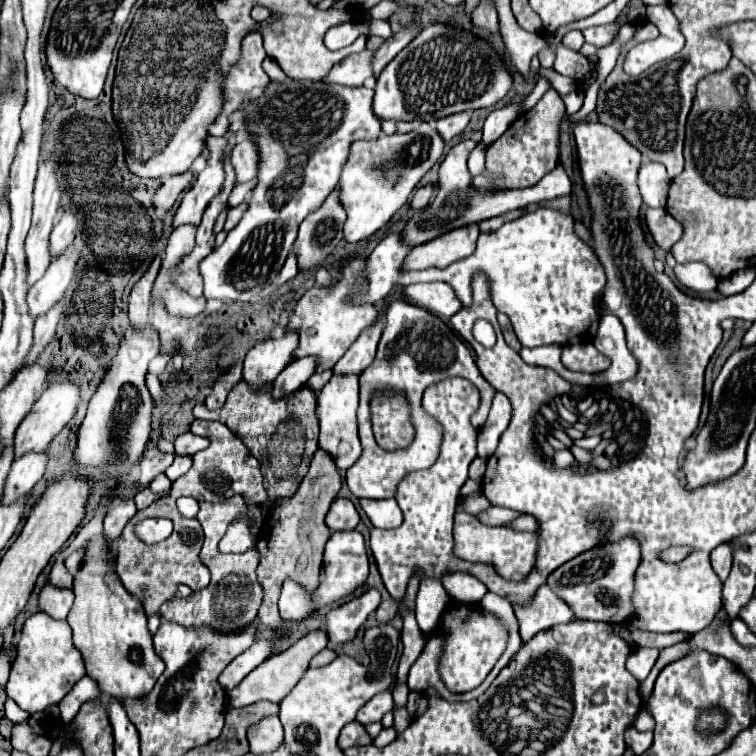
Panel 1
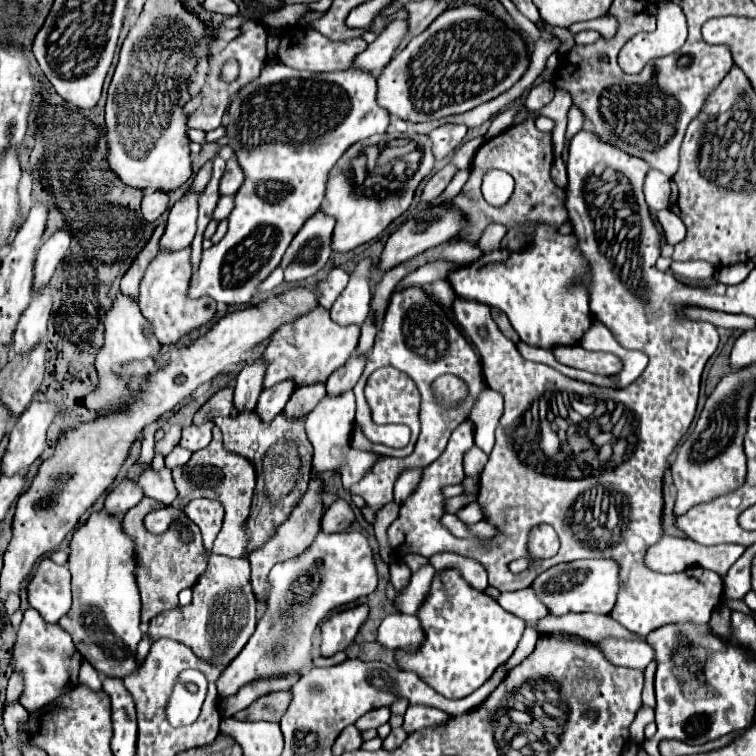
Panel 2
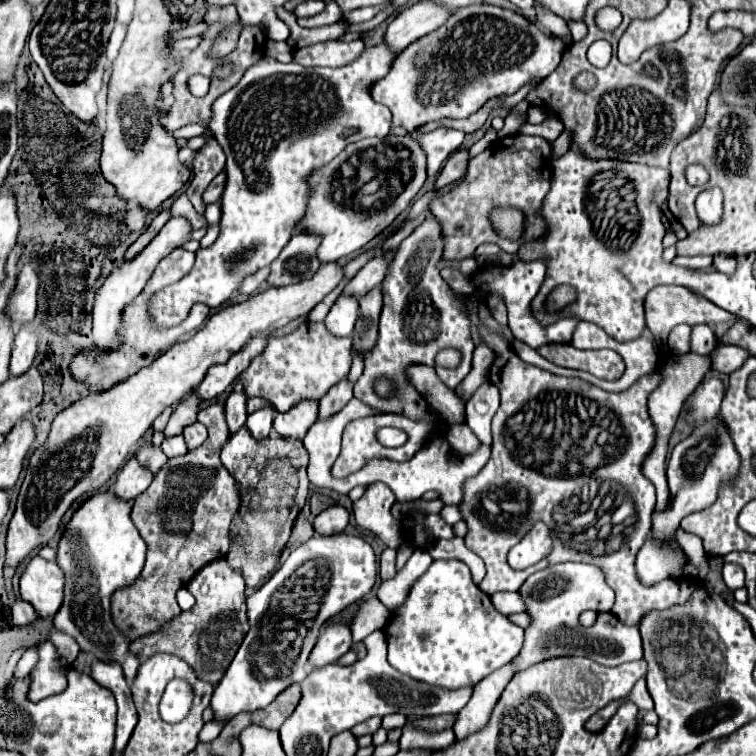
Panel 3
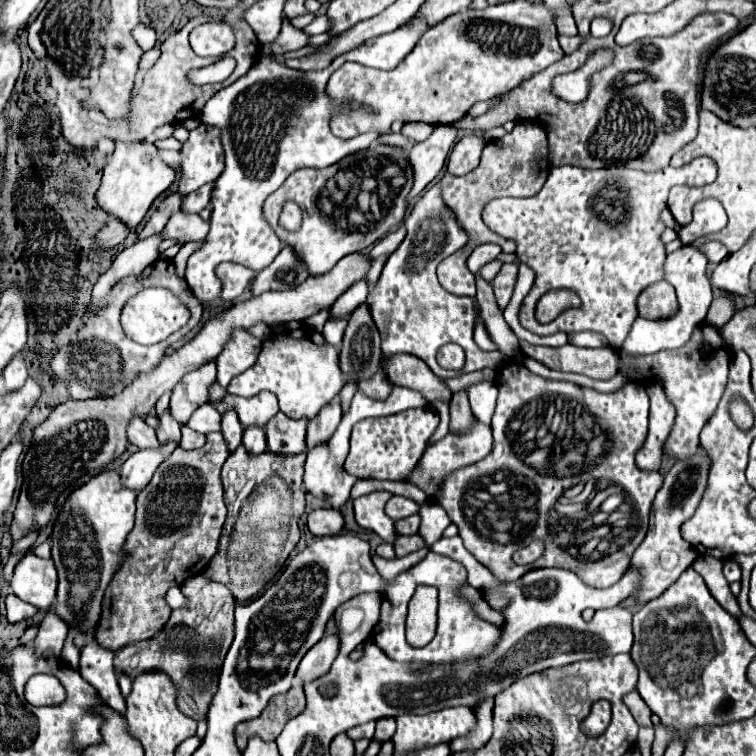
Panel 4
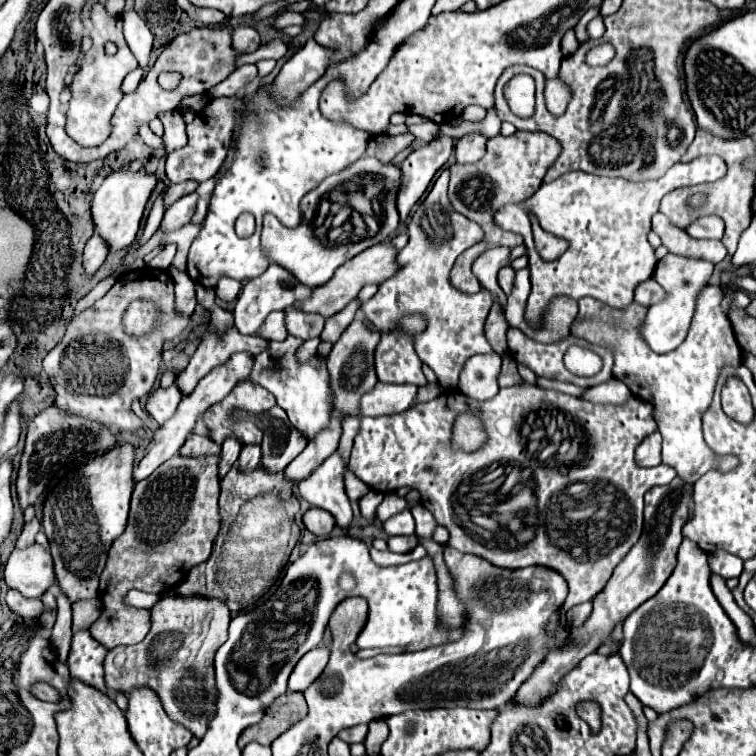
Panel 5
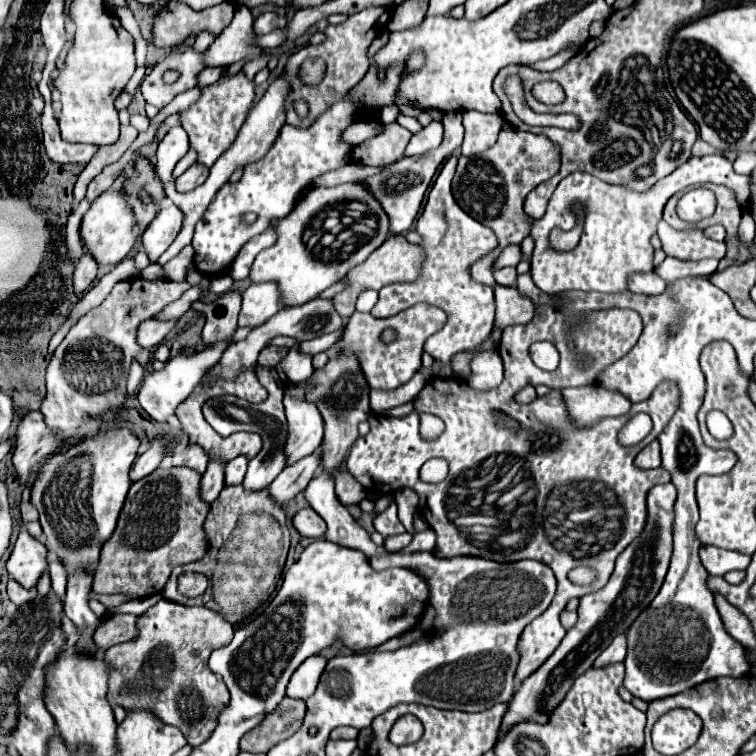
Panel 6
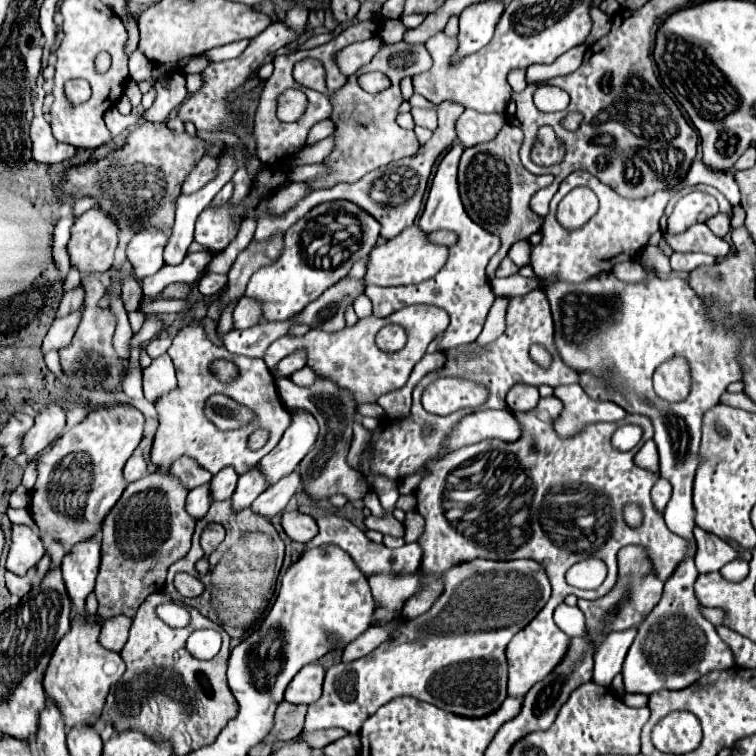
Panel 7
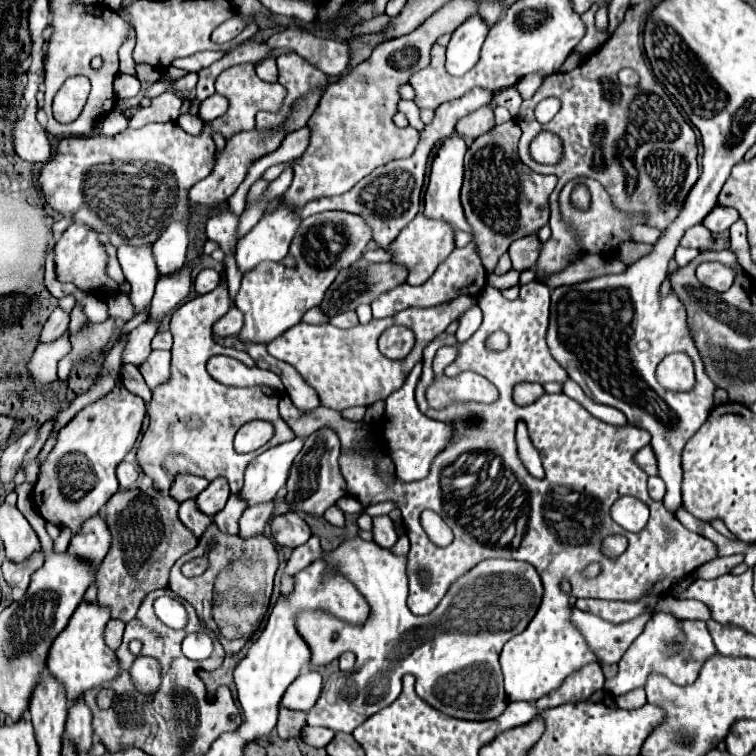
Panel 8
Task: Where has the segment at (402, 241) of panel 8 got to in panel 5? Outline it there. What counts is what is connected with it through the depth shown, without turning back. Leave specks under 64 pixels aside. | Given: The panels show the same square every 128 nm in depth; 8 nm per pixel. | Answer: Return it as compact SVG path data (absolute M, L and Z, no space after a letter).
M382 242L378 246L372 246L364 252L360 252L358 256L354 256L352 260L348 260L346 264L342 264L328 284L314 288L310 300L296 302L294 306L302 306L302 308L306 308L306 312L318 312L318 314L330 318L330 316L338 314L340 310L344 310L346 304L350 304L366 284L382 284L384 280L394 276L398 270L396 256L398 256L398 250L392 246L392 242Z

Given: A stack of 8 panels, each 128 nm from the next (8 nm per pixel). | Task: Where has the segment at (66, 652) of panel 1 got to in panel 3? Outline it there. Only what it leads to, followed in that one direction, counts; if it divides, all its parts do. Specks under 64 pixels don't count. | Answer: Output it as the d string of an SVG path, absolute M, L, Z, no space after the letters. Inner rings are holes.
M16 598L12 604L12 624L14 626L24 626L36 620L36 610L32 608L32 604ZM40 642L40 660L32 670L32 682L28 690L30 702L40 702L48 696L60 694L66 688L66 676L62 672L62 664L58 662L58 654L52 642Z

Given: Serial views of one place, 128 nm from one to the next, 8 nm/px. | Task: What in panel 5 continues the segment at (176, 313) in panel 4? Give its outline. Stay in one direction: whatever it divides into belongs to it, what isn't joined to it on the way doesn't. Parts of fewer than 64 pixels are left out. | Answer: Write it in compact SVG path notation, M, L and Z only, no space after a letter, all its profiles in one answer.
M136 300L130 304L130 308L124 316L124 328L130 336L142 336L154 326L156 316L158 316L158 312L152 302Z

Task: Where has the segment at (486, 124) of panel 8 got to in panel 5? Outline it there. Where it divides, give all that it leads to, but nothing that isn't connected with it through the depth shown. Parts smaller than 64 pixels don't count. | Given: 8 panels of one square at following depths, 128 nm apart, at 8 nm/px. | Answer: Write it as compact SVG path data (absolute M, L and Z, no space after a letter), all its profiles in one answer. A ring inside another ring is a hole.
M477 105L468 106L468 108L462 112L462 118L464 118L464 120L470 120L470 122L484 120L484 116L486 116L486 110ZM478 132L464 134L456 142L456 162L464 164L464 162L480 160L484 156L484 152L486 152L486 142L488 142L488 138L478 134Z

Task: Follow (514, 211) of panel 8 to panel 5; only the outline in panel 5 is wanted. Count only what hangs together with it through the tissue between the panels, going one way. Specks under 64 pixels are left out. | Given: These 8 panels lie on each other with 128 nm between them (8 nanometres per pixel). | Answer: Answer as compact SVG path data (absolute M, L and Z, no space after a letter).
M514 132L512 136L498 134L488 140L488 150L482 160L474 164L452 164L450 166L448 196L450 196L452 206L466 218L478 222L486 232L484 242L480 242L478 246L472 246L470 250L458 256L456 268L452 268L452 276L450 276L456 288L464 292L482 290L478 278L472 274L472 264L476 256L480 256L482 252L494 246L502 246L502 244L496 244L496 224L494 224L496 210L504 204L518 204L518 202L528 200L540 188L544 174L556 162L560 152L562 152L560 142L548 136L546 132Z

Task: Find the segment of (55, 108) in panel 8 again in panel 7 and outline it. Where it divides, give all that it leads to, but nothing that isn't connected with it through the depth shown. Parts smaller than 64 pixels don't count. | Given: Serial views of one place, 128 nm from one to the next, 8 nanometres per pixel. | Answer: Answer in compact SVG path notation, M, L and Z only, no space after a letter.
M68 80L64 84L64 92L66 92L66 100L74 106L86 102L92 94L90 84L86 80Z

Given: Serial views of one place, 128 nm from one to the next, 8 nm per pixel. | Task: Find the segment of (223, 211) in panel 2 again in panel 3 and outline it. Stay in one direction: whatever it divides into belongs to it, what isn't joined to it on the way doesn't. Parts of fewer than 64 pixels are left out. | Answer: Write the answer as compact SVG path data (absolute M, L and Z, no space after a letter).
M216 202L206 206L205 218L208 224L210 224L210 226L212 226L212 224L219 223L221 214L222 211L221 211L220 202Z

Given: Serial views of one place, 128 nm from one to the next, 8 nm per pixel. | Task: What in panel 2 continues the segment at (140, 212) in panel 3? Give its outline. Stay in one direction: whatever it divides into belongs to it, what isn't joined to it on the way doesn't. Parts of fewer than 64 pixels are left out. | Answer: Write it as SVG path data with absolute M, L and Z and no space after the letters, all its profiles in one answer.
M144 190L144 198L142 198L142 216L146 222L154 222L168 206L168 192L152 192L152 190Z

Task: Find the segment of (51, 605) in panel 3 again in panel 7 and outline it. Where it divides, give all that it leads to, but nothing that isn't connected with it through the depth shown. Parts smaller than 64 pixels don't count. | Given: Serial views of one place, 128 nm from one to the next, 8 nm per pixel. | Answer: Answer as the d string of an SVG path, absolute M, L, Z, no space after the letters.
M12 524L12 544L8 550L6 568L14 574L24 576L32 566L40 562L42 556L44 556L44 546L38 534L28 526Z

